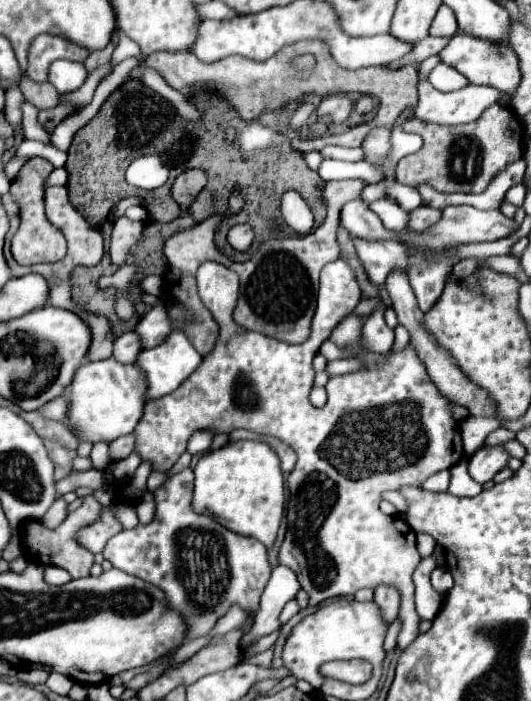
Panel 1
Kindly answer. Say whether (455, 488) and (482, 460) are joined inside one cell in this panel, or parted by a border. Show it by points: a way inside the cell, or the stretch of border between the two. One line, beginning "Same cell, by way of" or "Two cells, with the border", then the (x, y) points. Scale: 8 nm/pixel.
Two cells, with the border (467, 457), (469, 475), (475, 481), (477, 481), (477, 483), (480, 483), (483, 486)

